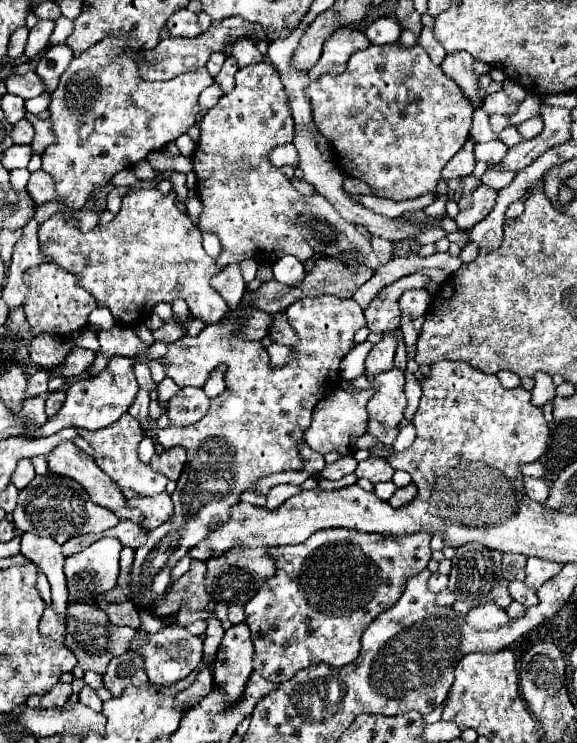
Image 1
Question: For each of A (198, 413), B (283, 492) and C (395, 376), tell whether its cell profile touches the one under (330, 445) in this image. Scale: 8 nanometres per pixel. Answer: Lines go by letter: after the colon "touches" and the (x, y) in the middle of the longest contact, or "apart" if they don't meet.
A: apart
B: apart
C: touches (371, 398)

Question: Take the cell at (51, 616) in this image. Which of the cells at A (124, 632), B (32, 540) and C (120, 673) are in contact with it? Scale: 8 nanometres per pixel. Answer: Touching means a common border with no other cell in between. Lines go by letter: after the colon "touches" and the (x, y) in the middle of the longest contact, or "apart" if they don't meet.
A: touches (65, 628)
B: touches (57, 610)
C: apart

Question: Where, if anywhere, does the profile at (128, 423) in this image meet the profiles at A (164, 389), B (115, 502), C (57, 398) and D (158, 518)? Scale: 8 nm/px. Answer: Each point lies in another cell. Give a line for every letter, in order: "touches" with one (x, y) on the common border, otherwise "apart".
A: apart
B: touches (106, 473)
C: apart
D: touches (151, 496)

